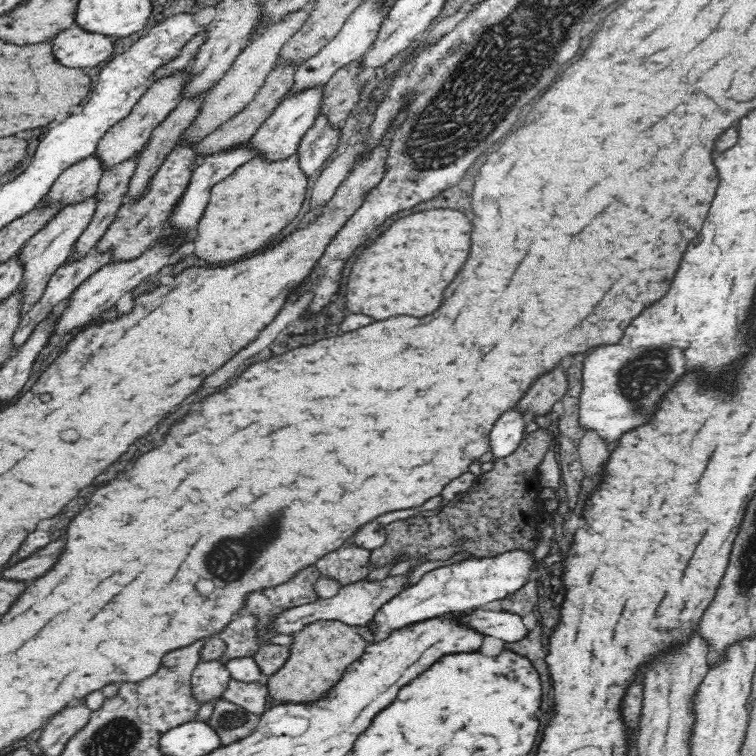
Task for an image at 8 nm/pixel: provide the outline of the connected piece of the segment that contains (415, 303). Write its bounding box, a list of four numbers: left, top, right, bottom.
[346,210,470,320]

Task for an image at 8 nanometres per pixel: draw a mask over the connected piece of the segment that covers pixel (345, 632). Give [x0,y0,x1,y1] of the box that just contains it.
[268,620,370,705]

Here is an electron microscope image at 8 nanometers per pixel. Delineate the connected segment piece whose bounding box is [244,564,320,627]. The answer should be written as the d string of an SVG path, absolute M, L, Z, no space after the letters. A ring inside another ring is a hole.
M312 564L300 570L290 582L248 596L248 604L244 611L258 616L260 627L267 627L277 612L318 600L315 584L319 577L319 570Z

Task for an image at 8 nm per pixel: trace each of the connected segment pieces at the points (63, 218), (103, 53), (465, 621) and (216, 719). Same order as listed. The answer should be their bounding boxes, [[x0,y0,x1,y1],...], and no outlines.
[[20,195,99,316],[52,25,112,70],[453,609,527,642],[205,699,259,746]]

